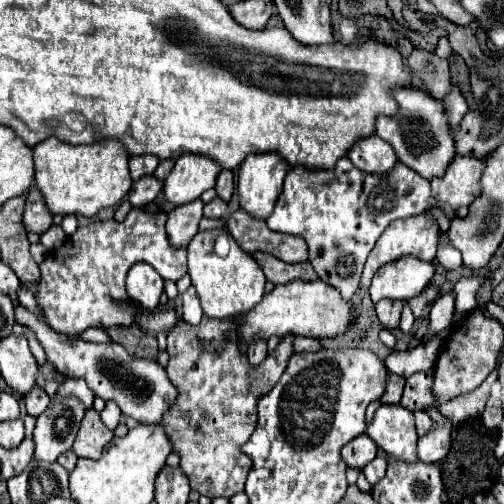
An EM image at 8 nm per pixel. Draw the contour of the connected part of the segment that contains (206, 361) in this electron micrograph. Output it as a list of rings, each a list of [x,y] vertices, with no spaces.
[[[204,316],[198,326],[180,322],[168,332],[166,352],[170,360],[166,374],[176,386],[178,396],[162,418],[174,452],[180,456],[180,468],[190,478],[192,490],[200,492],[200,496],[232,498],[244,490],[250,462],[240,452],[240,446],[256,430],[256,402],[280,380],[294,354],[292,340],[294,336],[284,336],[260,366],[252,366],[240,352],[232,318],[214,320]]]

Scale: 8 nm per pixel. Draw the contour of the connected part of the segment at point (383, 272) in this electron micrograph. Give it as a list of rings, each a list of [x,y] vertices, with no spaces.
[[[414,256],[398,258],[374,274],[370,284],[370,298],[374,304],[384,298],[406,302],[418,296],[430,284],[434,272],[434,262],[422,262]]]

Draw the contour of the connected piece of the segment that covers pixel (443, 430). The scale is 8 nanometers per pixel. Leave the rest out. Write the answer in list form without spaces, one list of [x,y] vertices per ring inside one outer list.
[[[450,420],[448,426],[434,424],[424,436],[418,438],[418,458],[426,464],[440,462],[450,450],[450,432],[452,432]]]

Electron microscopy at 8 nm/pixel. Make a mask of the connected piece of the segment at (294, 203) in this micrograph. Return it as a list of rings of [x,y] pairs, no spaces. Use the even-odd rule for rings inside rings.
[[[344,156],[336,162],[334,170],[292,168],[284,180],[284,192],[266,222],[274,232],[302,236],[308,242],[310,264],[318,278],[336,286],[344,298],[352,298],[360,284],[362,266],[386,226],[396,218],[422,214],[430,208],[440,208],[448,220],[456,218],[448,204],[432,198],[430,182],[412,168],[398,162],[386,174],[370,174],[352,166]]]

